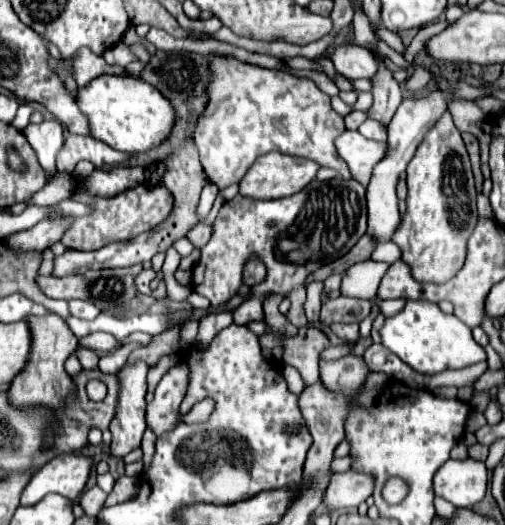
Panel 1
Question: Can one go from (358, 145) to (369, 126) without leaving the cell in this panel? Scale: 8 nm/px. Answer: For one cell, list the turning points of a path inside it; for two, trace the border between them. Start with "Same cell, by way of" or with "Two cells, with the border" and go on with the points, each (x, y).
Two cells, with the border (358, 130), (359, 133), (363, 135), (363, 137), (366, 137), (367, 139), (372, 139), (376, 142), (387, 142)

